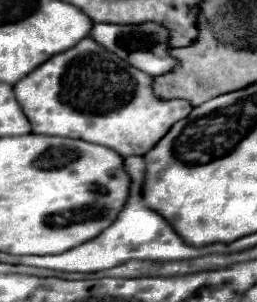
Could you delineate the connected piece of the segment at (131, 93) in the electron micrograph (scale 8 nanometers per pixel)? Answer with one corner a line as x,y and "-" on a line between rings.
84,37
78,45
72,49
54,55
44,65
28,73
24,79
20,79
16,89
16,99
20,101
26,117
32,123
32,133
42,135
60,135
60,137
72,137
72,139
84,139
90,143
100,143
110,149
116,149
122,157
128,155
146,155
148,149
168,133
168,129
188,117
192,111
192,105
184,99
160,99
154,95
152,89
154,77
144,75
144,71
128,65
124,59
116,57
116,53
108,53
100,43
92,41
92,37

